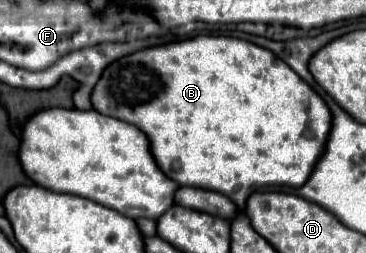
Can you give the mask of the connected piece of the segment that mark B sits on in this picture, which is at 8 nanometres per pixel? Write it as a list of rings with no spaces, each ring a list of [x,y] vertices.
[[[195,36],[195,38],[189,38],[189,40],[171,42],[171,44],[163,44],[163,46],[153,46],[153,48],[145,48],[145,50],[127,54],[127,56],[123,56],[119,60],[111,62],[103,70],[99,82],[95,84],[95,88],[91,92],[91,104],[93,104],[93,110],[97,110],[99,114],[119,118],[123,122],[129,122],[129,124],[137,126],[147,136],[149,146],[151,146],[151,154],[153,154],[155,162],[157,162],[157,166],[161,168],[161,172],[167,178],[171,178],[179,186],[195,186],[195,188],[203,188],[203,190],[221,192],[227,198],[231,198],[239,210],[243,210],[247,198],[261,186],[293,186],[293,188],[303,186],[307,182],[307,176],[311,174],[315,162],[323,154],[325,140],[327,140],[327,134],[331,130],[331,112],[329,112],[329,108],[309,88],[309,84],[305,80],[301,80],[271,50],[261,48],[257,44],[251,44],[247,40],[229,38],[229,36]]]

